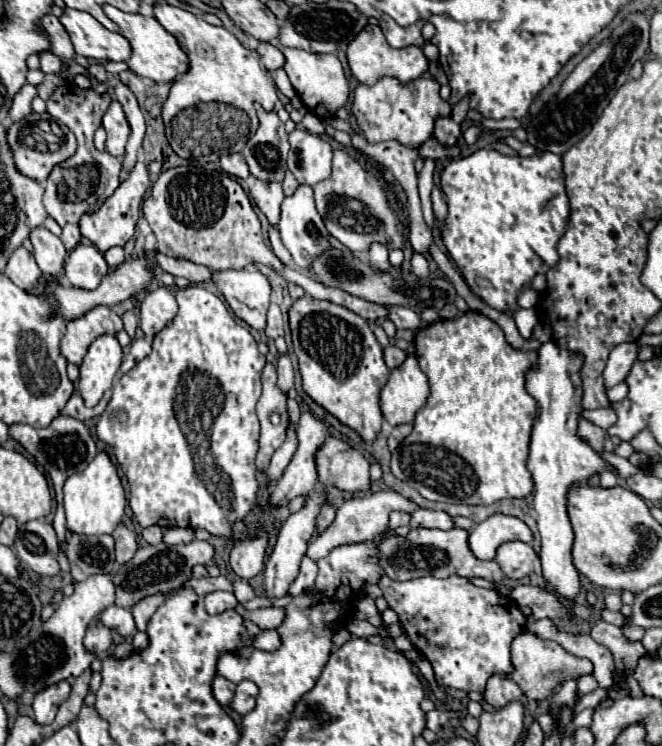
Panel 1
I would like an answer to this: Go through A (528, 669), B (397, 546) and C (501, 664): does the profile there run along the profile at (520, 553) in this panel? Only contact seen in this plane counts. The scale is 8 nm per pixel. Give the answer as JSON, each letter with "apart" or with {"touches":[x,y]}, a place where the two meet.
{"A":"apart","B":{"touches":[500,568]},"C":"apart"}

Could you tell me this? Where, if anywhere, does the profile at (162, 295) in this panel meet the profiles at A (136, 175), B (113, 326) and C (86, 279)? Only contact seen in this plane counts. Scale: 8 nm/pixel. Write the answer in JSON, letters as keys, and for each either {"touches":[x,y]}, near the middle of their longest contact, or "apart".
{"A":"apart","B":"apart","C":"apart"}

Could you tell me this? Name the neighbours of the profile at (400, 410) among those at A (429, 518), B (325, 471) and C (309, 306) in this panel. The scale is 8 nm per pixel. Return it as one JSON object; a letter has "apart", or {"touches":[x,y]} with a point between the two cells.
{"A":"apart","B":"apart","C":{"touches":[379,401]}}

